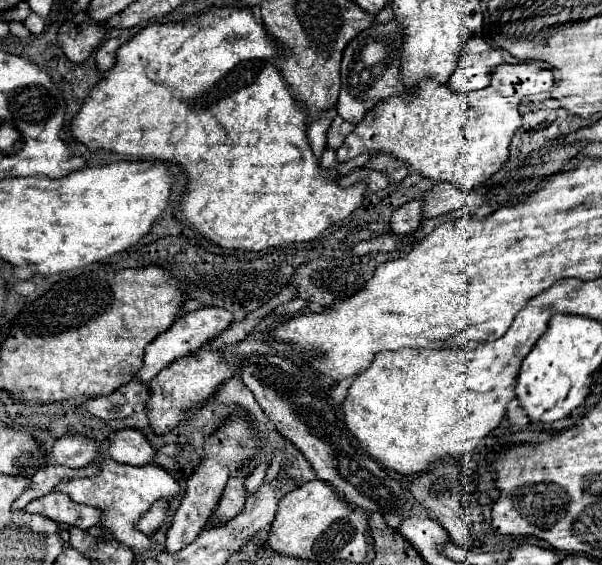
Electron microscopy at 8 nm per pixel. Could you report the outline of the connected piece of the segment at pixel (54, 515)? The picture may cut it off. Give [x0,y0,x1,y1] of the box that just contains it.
[25,491,103,531]

